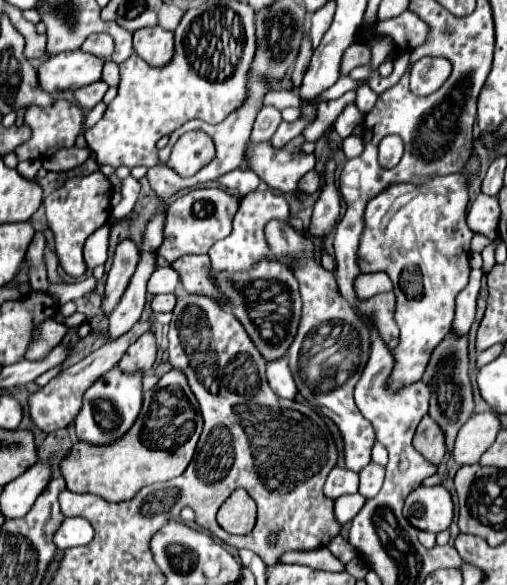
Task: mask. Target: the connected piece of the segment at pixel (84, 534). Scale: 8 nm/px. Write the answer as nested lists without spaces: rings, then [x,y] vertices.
[[[69,517],[65,519],[63,527],[59,527],[57,537],[53,539],[59,549],[71,549],[79,545],[87,545],[91,541],[89,521],[83,517]]]

